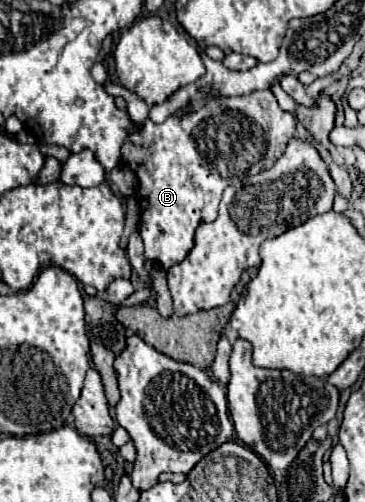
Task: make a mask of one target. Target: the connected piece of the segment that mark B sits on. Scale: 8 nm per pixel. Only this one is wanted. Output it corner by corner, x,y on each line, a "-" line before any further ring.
252,91
242,97
208,99
200,109
182,117
170,115
164,123
146,119
144,123
136,125
130,121
120,157
124,165
138,177
138,205
142,211
138,233
142,237
146,257
158,261
156,265
162,265
164,271
182,263
194,247
196,227
216,219
224,189
236,181
270,169
286,151
286,145
290,139
294,139
294,133
294,115
278,107
272,91

